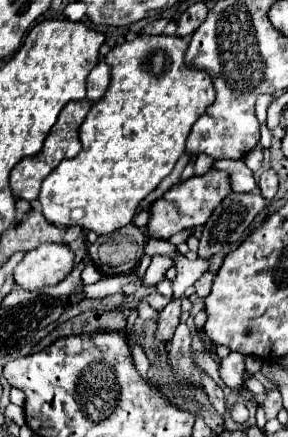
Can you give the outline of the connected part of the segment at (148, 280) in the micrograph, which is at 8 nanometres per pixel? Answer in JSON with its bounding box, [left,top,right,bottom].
[143,256,173,288]

